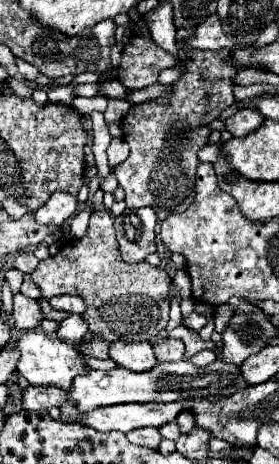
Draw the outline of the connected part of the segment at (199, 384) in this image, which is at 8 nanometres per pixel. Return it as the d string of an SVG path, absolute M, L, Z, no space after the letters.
M177 361L177 363L157 365L143 373L135 373L123 367L117 367L109 373L91 369L87 375L81 375L77 377L77 381L73 381L73 389L69 393L61 393L59 389L49 389L49 387L33 387L33 385L27 387L23 391L21 409L41 411L53 405L57 407L65 399L77 401L81 413L89 413L97 407L121 405L121 403L173 403L173 401L185 401L185 399L195 399L195 397L207 399L207 401L219 401L245 387L249 387L249 383L243 379L241 367L229 365L223 361L215 361L203 369L195 367L191 361Z

